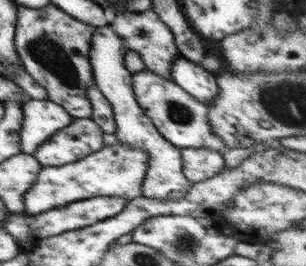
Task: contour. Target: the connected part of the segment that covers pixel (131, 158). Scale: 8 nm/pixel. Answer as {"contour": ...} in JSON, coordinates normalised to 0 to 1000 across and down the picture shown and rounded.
{"contour":[[[386,534],[297,575],[294,590],[281,586],[268,605],[242,605],[229,620],[196,620],[196,628],[144,628],[124,658],[124,680],[78,729],[78,797],[118,808],[176,778],[203,778],[320,733],[408,741],[418,756],[458,741],[480,605],[484,586],[474,568]]]}

